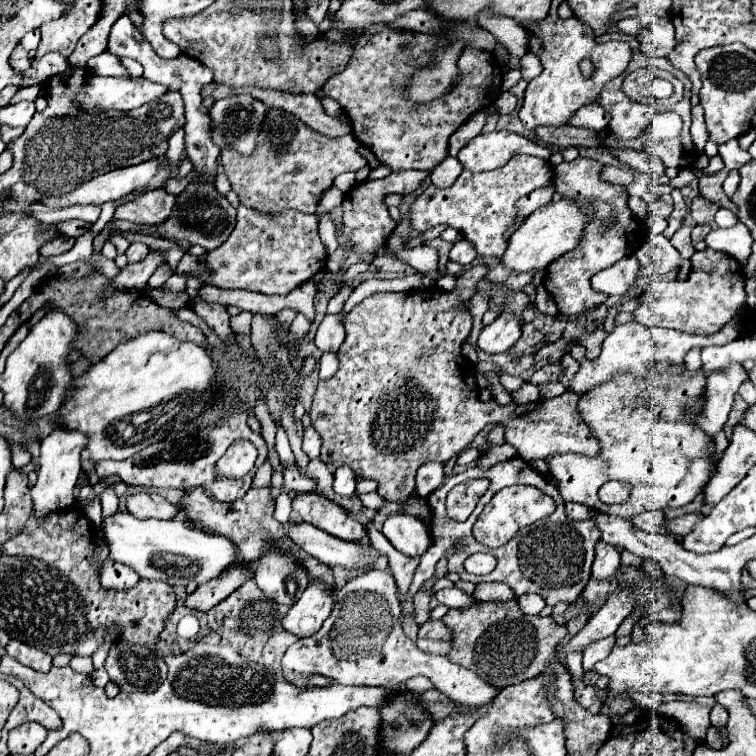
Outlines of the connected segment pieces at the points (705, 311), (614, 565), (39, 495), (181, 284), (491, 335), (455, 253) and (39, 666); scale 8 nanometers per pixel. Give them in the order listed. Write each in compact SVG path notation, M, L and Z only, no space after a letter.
M714 249L696 251L692 255L692 273L686 281L660 281L640 295L634 321L650 327L668 327L694 335L712 335L720 331L736 313L746 307L746 289L740 263Z
M598 541L596 559L592 565L592 577L596 581L610 581L616 577L618 569L620 569L620 553L612 545Z
M56 425L48 437L42 439L40 445L40 471L38 481L32 487L32 501L34 501L34 515L42 517L50 511L60 511L64 507L70 507L74 499L74 485L80 473L80 451L86 447L88 437L82 431L66 429L64 425Z
M174 273L174 275L170 275L170 279L162 285L162 289L164 289L164 291L176 291L176 293L178 293L178 291L184 291L184 289L186 289L186 279Z
M502 311L494 323L486 325L478 337L478 347L486 353L504 353L522 337L522 325L516 313Z
M458 241L454 243L452 251L450 251L450 261L458 261L460 265L468 265L472 263L476 257L476 251L472 249L472 245L468 245L468 241Z
M10 639L10 643L6 645L6 651L8 655L12 655L16 661L24 663L26 667L32 667L36 671L42 671L42 673L48 673L48 669L52 667L52 657L36 647L30 647L18 639Z

